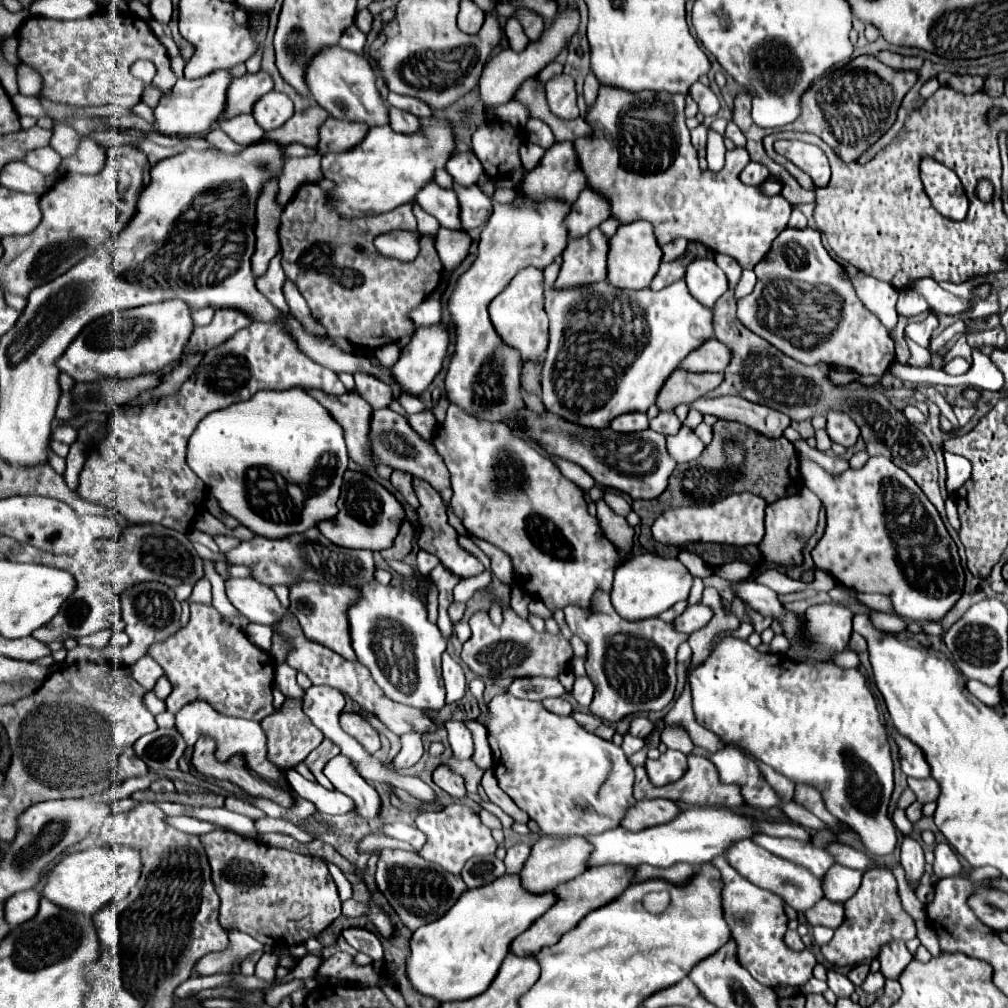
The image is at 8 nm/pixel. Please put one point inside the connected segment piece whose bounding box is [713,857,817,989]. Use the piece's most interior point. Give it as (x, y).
(761, 950)

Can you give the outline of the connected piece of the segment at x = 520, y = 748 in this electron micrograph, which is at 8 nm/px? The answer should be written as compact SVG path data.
M501 693L487 703L487 713L481 713L479 721L487 729L489 745L493 751L493 771L499 787L541 827L545 835L569 837L603 833L607 829L615 829L625 817L625 809L635 805L635 771L623 749L613 741L605 741L585 731L571 715L555 715L547 711L539 701L517 699L509 693Z

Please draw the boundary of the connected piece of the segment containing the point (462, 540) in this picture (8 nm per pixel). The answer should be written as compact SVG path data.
M459 535L458 543L465 550L467 550L470 553L472 553L473 555L475 555L481 561L481 563L483 563L486 570L490 569L491 561L490 561L489 557L487 557L487 555L485 555L481 551L481 549L479 549L479 547L477 547L477 545L473 542L472 539L468 538L466 536Z

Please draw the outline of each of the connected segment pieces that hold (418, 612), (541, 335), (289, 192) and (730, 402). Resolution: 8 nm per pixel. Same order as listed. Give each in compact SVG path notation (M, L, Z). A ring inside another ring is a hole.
M375 579L357 587L357 591L357 601L345 613L357 661L371 671L375 683L391 701L421 711L439 711L445 705L441 655L447 649L447 639L429 621L425 601L403 585L381 585Z
M527 267L527 269L519 271L511 279L507 289L489 305L491 323L493 323L493 327L497 331L497 335L501 337L501 341L505 345L519 351L523 363L533 361L535 365L541 365L543 353L547 351L549 319L547 319L547 313L543 309L543 291L545 291L543 273L539 269Z
M319 153L309 157L287 157L283 175L279 179L279 193L277 193L277 201L281 201L279 209L285 209L285 205L291 201L291 197L303 183L311 181L317 183L319 179L323 179Z
M701 397L693 401L689 407L705 413L711 413L719 419L729 419L729 421L739 421L745 423L747 427L755 429L757 433L769 437L769 439L779 439L783 431L791 425L791 419L777 411L769 409L763 405L755 405L745 401L743 397L717 397L717 399L707 399Z

